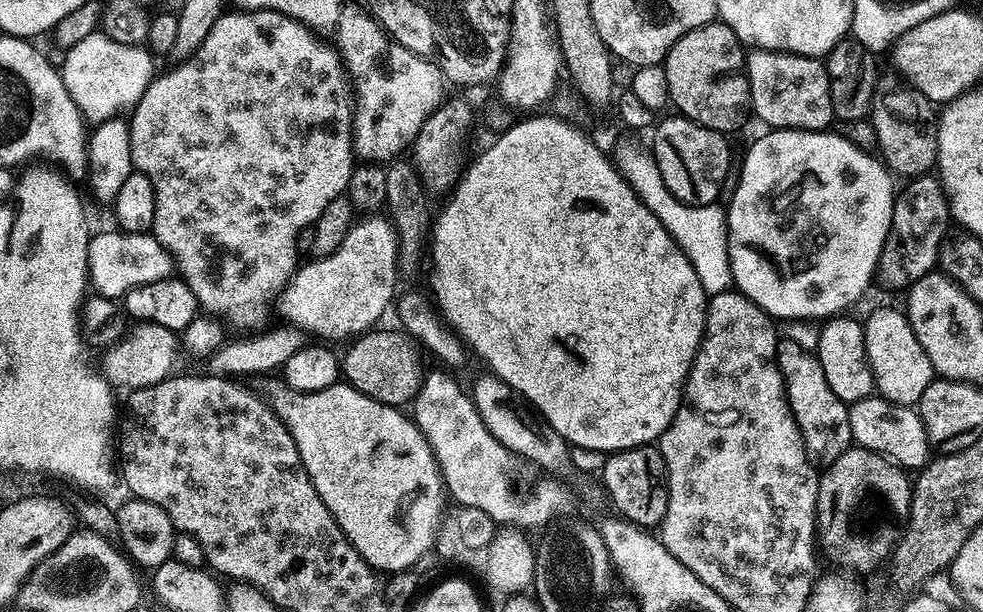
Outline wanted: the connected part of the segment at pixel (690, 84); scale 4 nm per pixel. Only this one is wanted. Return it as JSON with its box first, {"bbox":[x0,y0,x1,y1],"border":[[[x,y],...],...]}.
{"bbox":[663,21,751,134],"border":[[[712,21],[706,26],[684,35],[668,51],[663,66],[670,87],[670,102],[688,120],[696,121],[715,132],[732,134],[732,131],[738,129],[747,116],[750,116],[751,98],[746,50],[740,39],[734,34],[734,30],[730,29],[730,26],[726,26],[723,21]]]}

